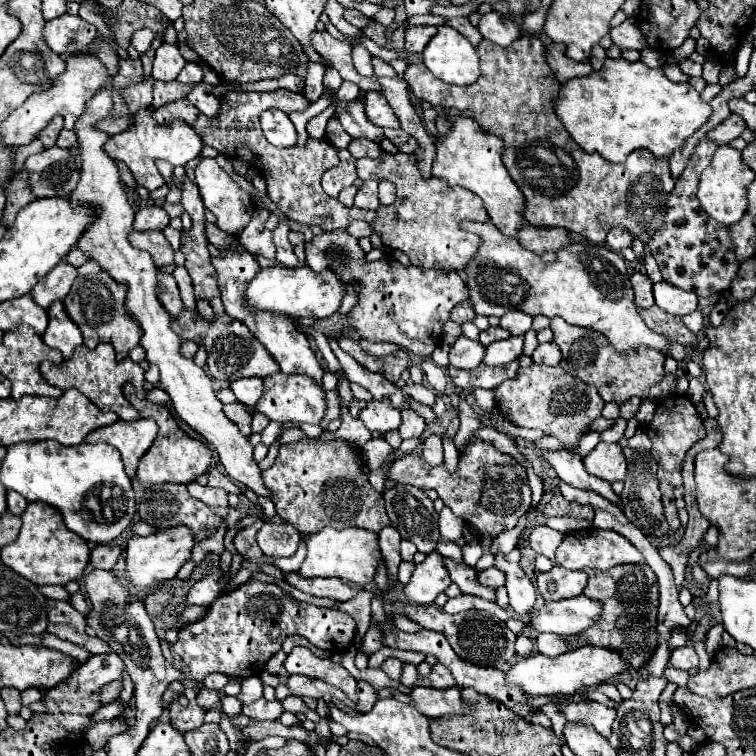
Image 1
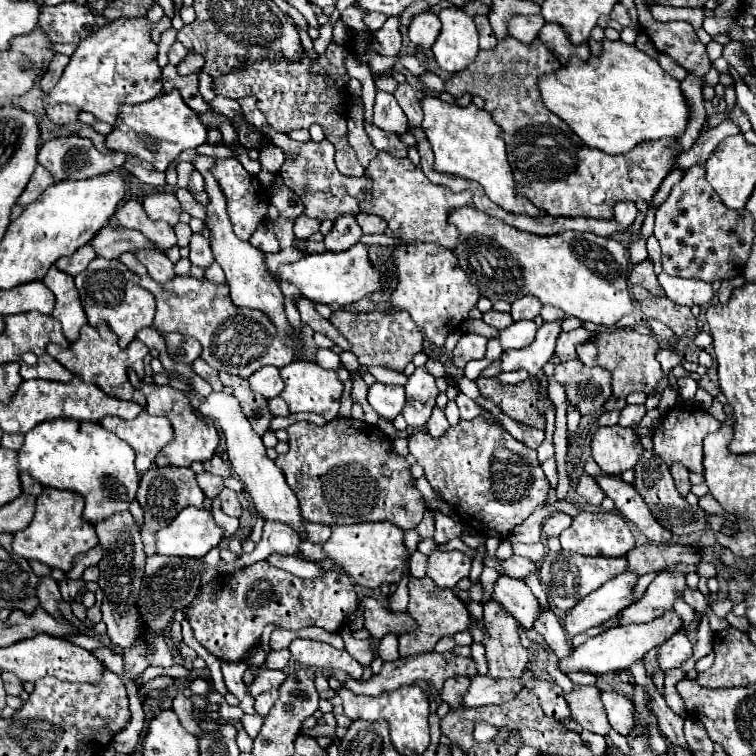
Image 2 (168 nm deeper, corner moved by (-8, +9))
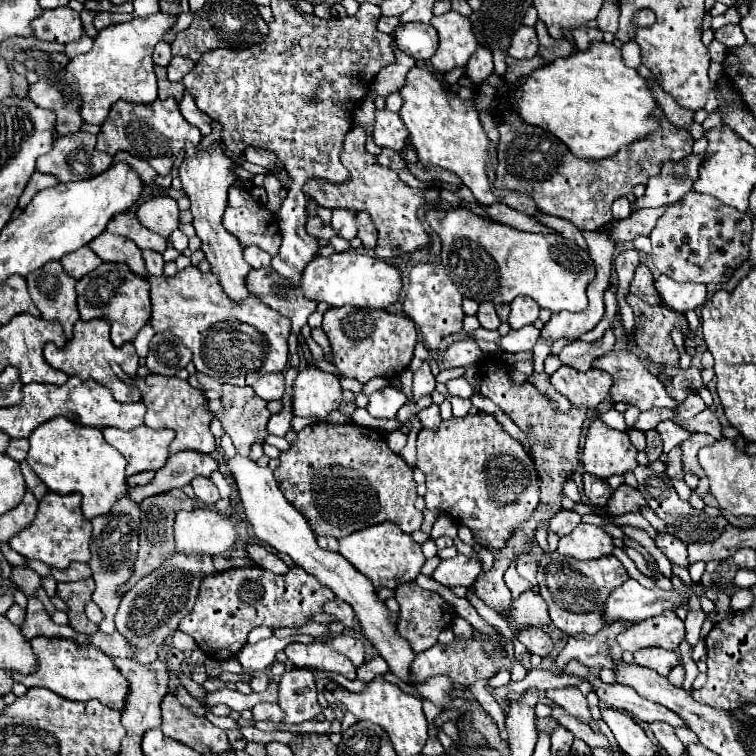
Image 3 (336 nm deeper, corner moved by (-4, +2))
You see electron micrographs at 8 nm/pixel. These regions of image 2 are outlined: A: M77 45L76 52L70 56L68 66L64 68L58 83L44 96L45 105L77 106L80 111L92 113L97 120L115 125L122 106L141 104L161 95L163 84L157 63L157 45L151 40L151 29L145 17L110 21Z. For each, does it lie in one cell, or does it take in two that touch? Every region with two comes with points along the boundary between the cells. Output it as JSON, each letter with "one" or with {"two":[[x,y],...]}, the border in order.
{"A":"one"}

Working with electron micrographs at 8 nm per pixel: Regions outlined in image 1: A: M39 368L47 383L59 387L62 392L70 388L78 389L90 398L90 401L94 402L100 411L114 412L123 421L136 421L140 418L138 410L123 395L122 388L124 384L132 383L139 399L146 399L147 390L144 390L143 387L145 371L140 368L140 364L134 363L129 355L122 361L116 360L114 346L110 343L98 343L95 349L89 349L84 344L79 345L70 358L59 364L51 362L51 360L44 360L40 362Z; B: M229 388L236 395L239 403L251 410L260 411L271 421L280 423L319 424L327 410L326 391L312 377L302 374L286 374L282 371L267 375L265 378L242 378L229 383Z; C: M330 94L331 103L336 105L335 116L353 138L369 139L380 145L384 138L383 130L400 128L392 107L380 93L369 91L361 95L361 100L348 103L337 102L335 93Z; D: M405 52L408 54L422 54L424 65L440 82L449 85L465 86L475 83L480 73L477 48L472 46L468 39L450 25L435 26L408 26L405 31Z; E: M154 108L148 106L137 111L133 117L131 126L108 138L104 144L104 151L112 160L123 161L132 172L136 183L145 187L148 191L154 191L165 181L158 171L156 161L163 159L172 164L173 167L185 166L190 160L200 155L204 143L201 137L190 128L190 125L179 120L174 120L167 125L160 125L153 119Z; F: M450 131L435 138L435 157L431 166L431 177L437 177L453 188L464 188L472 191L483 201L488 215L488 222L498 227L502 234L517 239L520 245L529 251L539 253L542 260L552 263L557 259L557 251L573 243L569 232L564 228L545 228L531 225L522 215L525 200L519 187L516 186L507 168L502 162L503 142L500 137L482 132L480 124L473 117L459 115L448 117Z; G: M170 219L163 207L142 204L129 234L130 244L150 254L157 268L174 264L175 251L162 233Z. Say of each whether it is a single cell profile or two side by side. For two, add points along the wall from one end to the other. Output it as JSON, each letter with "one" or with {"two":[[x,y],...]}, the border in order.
{"A":"one","B":{"two":[[263,378],[263,388],[260,398],[254,406],[255,409]]},"C":{"two":[[361,100],[365,116],[382,130]]},"D":{"two":[[437,28],[423,48],[422,53]]},"E":"one","F":"one","G":{"two":[[133,230],[157,229],[161,231]]}}

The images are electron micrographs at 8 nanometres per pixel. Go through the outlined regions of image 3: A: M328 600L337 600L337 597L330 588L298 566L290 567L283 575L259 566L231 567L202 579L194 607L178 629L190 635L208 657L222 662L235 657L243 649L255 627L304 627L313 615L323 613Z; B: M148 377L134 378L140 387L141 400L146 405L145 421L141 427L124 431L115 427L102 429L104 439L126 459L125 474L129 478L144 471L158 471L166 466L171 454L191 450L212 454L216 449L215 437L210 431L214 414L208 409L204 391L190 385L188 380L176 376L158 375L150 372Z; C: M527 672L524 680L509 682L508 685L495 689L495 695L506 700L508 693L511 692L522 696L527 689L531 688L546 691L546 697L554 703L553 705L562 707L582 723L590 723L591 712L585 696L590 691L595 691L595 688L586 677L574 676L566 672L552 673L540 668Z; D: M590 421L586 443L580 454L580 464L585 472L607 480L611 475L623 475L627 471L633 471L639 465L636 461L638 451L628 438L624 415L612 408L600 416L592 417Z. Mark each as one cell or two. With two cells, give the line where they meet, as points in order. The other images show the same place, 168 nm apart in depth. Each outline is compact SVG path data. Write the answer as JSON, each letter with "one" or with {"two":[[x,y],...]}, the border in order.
{"A":"one","B":{"two":[[144,424],[154,428],[167,427],[174,431],[175,437],[169,444],[171,453]]},"C":{"two":[[545,690],[563,686],[575,686],[584,696]]},"D":{"two":[[597,417],[610,427],[626,432]]}}

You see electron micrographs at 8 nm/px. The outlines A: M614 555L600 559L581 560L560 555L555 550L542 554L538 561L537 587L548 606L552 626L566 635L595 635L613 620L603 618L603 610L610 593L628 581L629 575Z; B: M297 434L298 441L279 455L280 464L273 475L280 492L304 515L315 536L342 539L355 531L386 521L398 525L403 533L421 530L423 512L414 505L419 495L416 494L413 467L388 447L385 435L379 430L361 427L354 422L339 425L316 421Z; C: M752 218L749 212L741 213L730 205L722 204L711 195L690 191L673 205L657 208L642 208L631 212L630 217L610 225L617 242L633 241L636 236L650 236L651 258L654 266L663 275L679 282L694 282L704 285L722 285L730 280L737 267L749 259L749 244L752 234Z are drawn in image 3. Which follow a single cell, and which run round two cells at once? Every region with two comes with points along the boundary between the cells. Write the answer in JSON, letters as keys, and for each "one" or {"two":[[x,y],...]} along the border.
{"A":"one","B":"one","C":{"two":[[666,206],[648,233],[649,235]]}}

